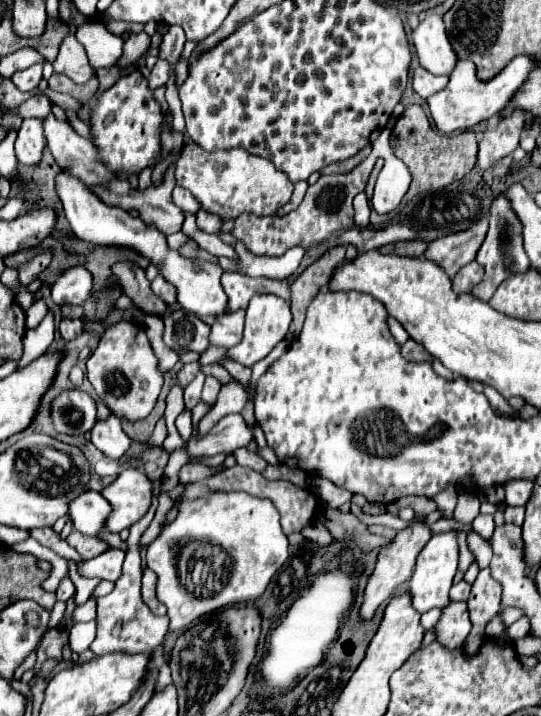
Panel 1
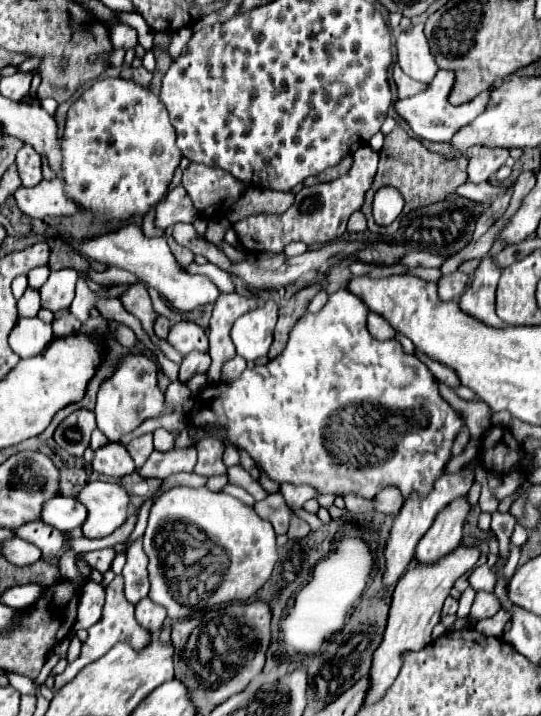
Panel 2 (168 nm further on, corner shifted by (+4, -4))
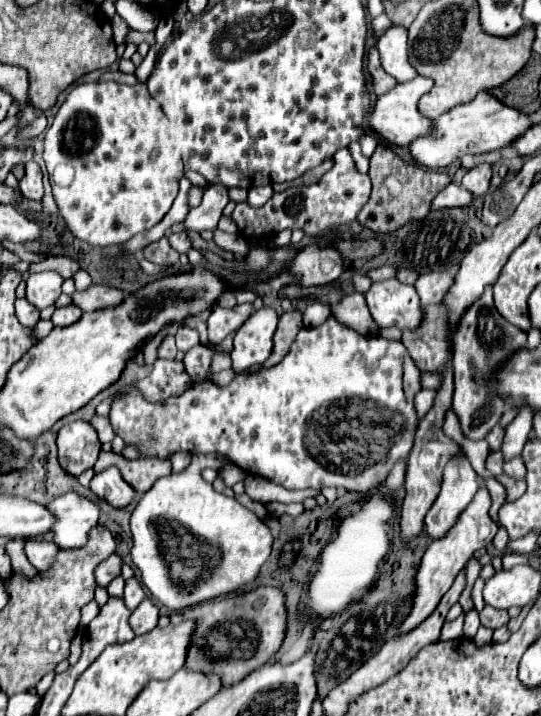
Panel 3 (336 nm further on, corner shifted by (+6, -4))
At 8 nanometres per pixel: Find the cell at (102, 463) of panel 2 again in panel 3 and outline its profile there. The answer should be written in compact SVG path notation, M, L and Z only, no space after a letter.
M108 468L108 470L100 472L98 476L94 476L90 488L96 494L96 498L108 502L114 508L126 508L136 498L132 486L128 486L128 482L124 482L124 478L120 476L120 472L116 468Z

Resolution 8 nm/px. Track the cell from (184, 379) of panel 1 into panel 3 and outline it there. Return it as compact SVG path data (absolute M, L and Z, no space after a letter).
M200 344L186 352L186 356L184 356L184 368L186 368L188 376L194 382L208 378L212 356L214 356L214 352L210 348L206 348L206 346L200 346Z

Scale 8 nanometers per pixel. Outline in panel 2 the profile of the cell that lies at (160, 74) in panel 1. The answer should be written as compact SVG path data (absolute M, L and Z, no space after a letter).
M126 66L120 76L122 76L122 78L128 78L128 80L134 80L134 82L138 82L140 86L150 86L150 82L152 82L152 72L148 72L148 70L142 68L142 66L140 66L140 68Z

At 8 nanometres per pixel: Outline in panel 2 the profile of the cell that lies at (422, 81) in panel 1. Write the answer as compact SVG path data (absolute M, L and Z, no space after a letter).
M394 64L394 74L392 74L396 86L398 86L398 98L410 98L414 94L420 94L422 90L426 90L428 84L422 82L414 82L410 76L406 76L402 72L402 68L398 64Z

